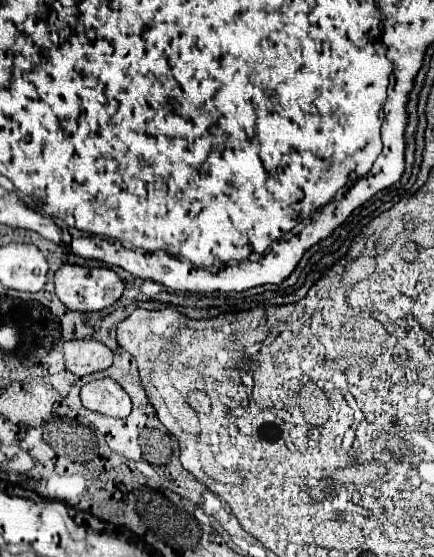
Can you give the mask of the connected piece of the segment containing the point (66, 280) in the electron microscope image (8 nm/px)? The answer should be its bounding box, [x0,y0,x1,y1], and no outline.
[55,264,125,312]

